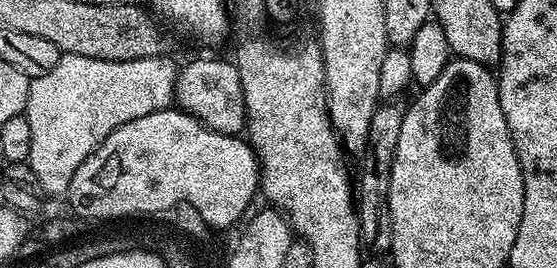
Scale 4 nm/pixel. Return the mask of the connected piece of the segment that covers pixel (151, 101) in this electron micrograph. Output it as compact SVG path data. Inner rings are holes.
M63 52L54 69L37 74L31 80L24 112L32 134L27 163L44 191L46 189L62 194L67 192L72 174L113 129L137 117L167 110L171 106L180 69L177 61L175 63L170 58L168 55L153 55L150 58L136 58L135 61L104 61L102 58L82 57L80 54Z

